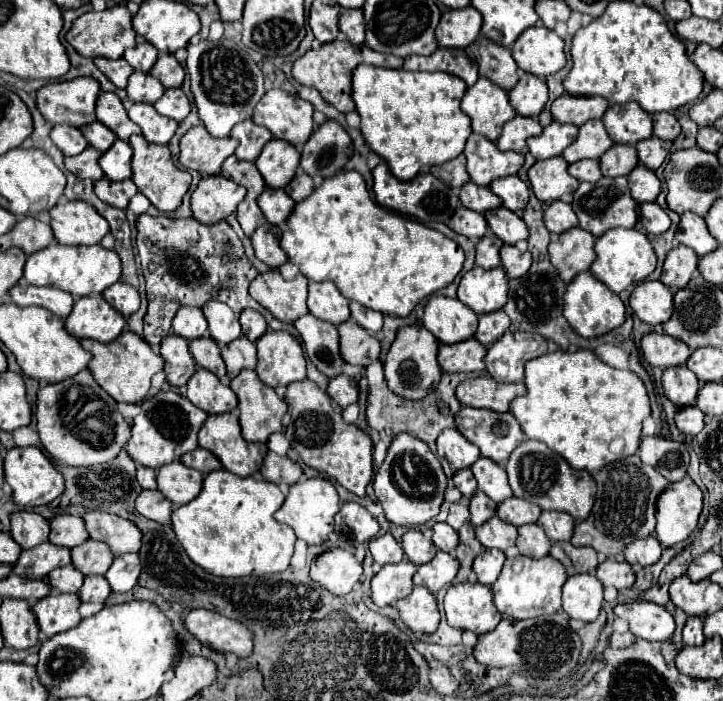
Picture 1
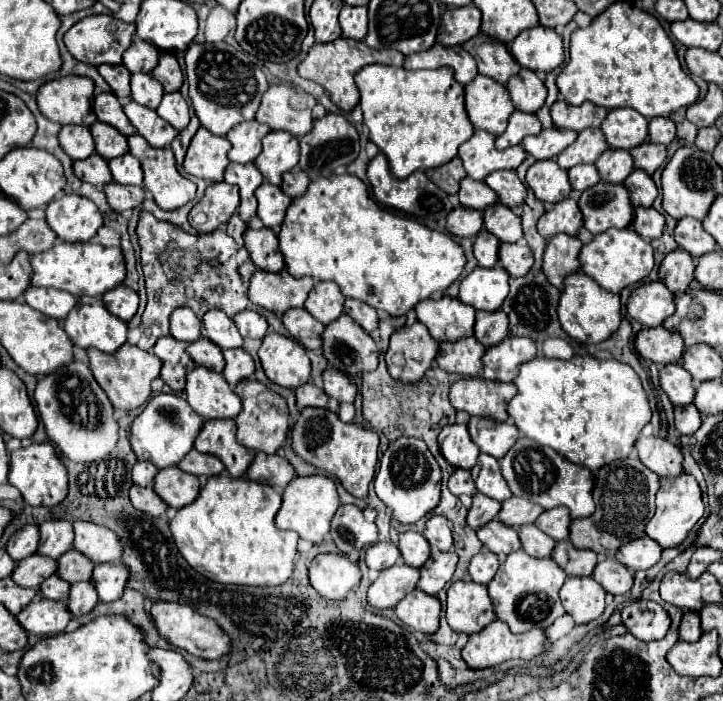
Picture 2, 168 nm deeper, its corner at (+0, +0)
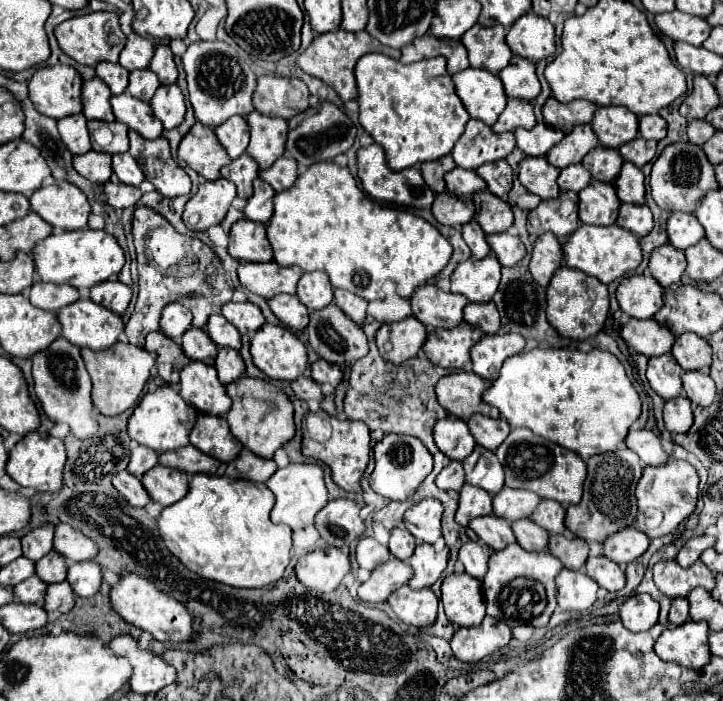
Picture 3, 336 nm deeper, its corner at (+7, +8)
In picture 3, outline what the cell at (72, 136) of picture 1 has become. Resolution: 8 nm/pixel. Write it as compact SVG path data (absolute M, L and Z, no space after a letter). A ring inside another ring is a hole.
M73 114L57 122L59 134L63 144L69 148L71 154L87 154L91 150L89 132L87 132L87 118L83 114Z

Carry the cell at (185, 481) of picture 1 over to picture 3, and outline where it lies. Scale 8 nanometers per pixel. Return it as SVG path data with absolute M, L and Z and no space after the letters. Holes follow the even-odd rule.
M155 466L141 478L145 490L149 492L151 500L161 506L171 506L179 502L189 490L189 476L175 468Z

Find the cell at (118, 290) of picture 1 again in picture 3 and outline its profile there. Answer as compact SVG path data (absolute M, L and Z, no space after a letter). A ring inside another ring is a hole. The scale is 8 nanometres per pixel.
M107 280L91 288L89 298L115 314L123 314L131 300L131 288L119 280Z

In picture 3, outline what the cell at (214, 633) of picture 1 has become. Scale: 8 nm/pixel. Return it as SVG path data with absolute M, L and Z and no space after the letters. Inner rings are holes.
M123 574L119 576L119 582L111 586L111 606L113 610L133 626L141 628L143 632L149 632L159 642L183 642L191 640L191 616L187 608L177 602L175 598L163 594L149 578L139 574Z

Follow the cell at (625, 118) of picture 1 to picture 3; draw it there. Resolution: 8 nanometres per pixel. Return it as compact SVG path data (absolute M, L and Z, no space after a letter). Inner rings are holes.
M621 106L599 108L593 116L591 128L605 148L619 148L637 136L637 114Z

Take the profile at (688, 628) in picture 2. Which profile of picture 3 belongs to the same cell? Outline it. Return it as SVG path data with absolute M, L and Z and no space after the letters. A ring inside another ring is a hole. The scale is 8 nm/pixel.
M673 598L671 610L669 610L669 624L679 626L689 618L689 602L687 598Z

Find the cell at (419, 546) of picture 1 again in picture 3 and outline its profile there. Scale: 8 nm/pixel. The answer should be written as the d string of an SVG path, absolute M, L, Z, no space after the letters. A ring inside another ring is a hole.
M393 528L389 538L389 552L399 560L407 560L411 558L413 550L415 550L415 538L405 528Z

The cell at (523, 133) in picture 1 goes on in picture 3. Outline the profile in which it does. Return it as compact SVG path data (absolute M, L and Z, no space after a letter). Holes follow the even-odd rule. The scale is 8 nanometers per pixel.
M509 100L507 108L503 110L503 114L499 116L499 120L495 122L493 130L495 132L507 132L507 130L515 130L519 126L523 128L533 128L535 124L535 114L533 104L531 102L523 102L523 100Z

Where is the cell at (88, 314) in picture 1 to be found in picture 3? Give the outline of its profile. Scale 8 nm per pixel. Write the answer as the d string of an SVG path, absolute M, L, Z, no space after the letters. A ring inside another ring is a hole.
M89 298L65 306L57 316L63 326L63 336L79 348L105 350L113 346L123 332L121 316L105 310Z

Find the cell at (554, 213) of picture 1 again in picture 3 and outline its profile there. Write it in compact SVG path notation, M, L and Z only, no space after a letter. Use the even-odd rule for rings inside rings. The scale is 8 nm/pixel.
M561 192L555 200L543 200L529 212L527 230L531 236L553 232L559 240L565 240L579 228L577 216L579 198L575 192Z

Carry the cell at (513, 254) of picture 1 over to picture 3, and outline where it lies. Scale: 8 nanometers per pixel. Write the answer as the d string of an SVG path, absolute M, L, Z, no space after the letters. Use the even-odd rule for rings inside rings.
M515 232L489 234L487 242L497 260L501 262L501 266L515 266L525 256L525 246Z

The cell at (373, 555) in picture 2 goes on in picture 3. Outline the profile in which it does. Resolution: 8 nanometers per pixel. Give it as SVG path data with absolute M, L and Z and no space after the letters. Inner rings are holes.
M361 538L357 544L357 562L365 570L373 570L379 564L387 562L391 558L387 546L379 544L375 538Z

